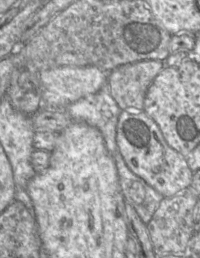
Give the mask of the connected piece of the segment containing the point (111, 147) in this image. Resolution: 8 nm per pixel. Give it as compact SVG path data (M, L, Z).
M107 82L96 93L83 97L66 107L73 121L87 123L96 127L103 135L109 154L114 157L116 130L122 109L111 96Z

